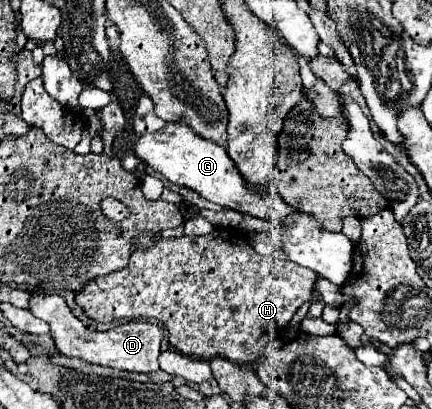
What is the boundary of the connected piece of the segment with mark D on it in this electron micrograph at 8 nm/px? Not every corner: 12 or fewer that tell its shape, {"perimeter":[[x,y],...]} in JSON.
{"perimeter":[[31,294],[63,356],[155,372],[163,330],[133,320],[89,332],[59,294]]}

